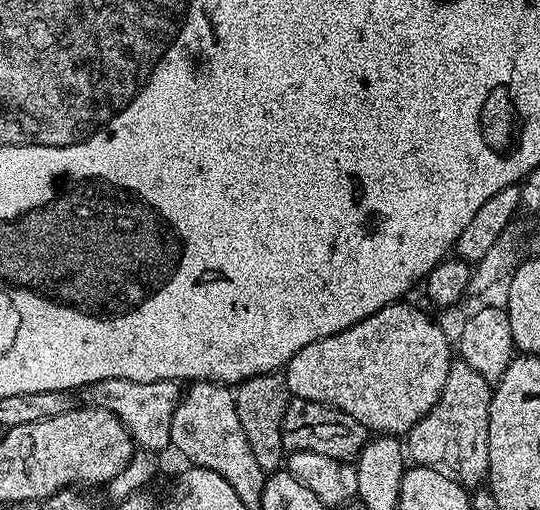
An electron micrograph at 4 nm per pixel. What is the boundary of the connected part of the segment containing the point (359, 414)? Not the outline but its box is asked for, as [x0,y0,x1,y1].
[283,300,454,436]

